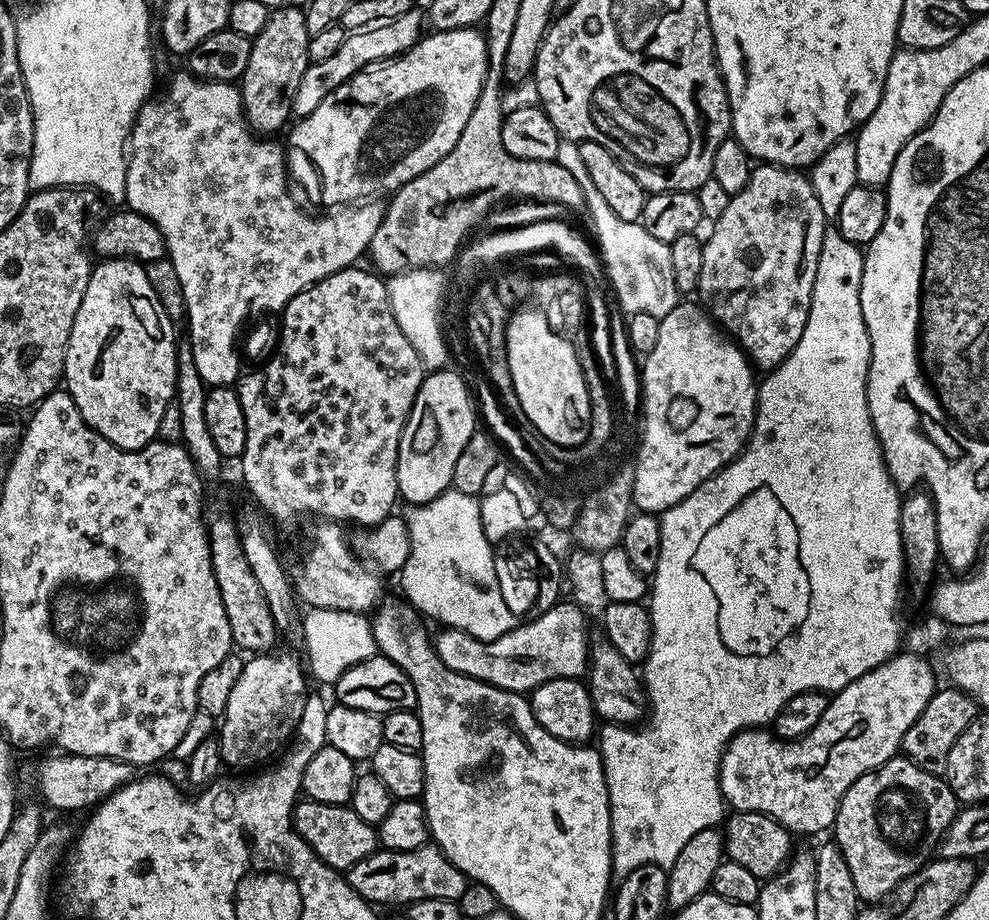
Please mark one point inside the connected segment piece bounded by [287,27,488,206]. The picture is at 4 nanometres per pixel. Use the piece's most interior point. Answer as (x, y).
(385, 126)

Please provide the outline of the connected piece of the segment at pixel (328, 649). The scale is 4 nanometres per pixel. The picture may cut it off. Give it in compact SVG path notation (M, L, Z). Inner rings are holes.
M313 608L302 616L302 644L308 647L308 664L312 672L328 686L350 666L377 655L376 640L372 637L372 626L367 615L359 612Z

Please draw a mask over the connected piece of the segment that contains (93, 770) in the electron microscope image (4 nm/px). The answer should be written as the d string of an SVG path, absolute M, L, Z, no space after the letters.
M56 754L48 756L36 768L36 788L48 804L61 808L64 812L76 812L79 808L91 810L111 792L116 792L123 784L133 779L133 765L106 758L105 756L74 756Z

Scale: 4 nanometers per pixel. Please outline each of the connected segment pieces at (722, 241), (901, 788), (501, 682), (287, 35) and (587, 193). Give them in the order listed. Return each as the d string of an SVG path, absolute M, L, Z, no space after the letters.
M757 163L750 182L729 198L722 216L711 225L712 233L703 241L702 278L699 303L706 306L711 319L739 344L757 369L777 368L798 346L818 274L818 258L826 231L826 218L818 206L811 179L803 171L779 168L777 164Z
M903 754L893 756L881 768L873 768L856 779L846 790L836 811L834 841L850 868L859 899L864 902L879 902L907 876L913 876L924 867L957 811L958 801L947 779L941 778L937 773L922 770Z
M558 602L546 614L532 616L528 621L517 623L506 634L484 640L471 636L460 628L441 627L434 636L436 653L450 670L466 674L507 692L531 694L547 680L566 678L574 680L588 671L590 639L588 640L589 617L573 602Z
M300 6L273 7L261 32L252 37L250 66L246 66L240 75L238 87L244 107L244 120L261 137L271 137L276 134L272 132L278 131L284 123L287 125L293 119L294 94L298 94L298 82L302 82L302 74L306 74L310 63L308 43L310 37L306 30L304 8Z
M562 142L558 146L555 163L566 166L578 182L578 190L582 190L584 199L583 211L592 219L592 228L596 231L596 240L600 243L598 250L604 265L605 273L612 282L614 296L620 310L627 315L634 313L653 314L662 318L676 308L680 302L680 293L674 284L674 272L671 269L669 244L664 244L654 234L650 234L639 222L622 222L602 194L598 194L598 186L590 179L586 165L580 157L580 146L576 142Z

